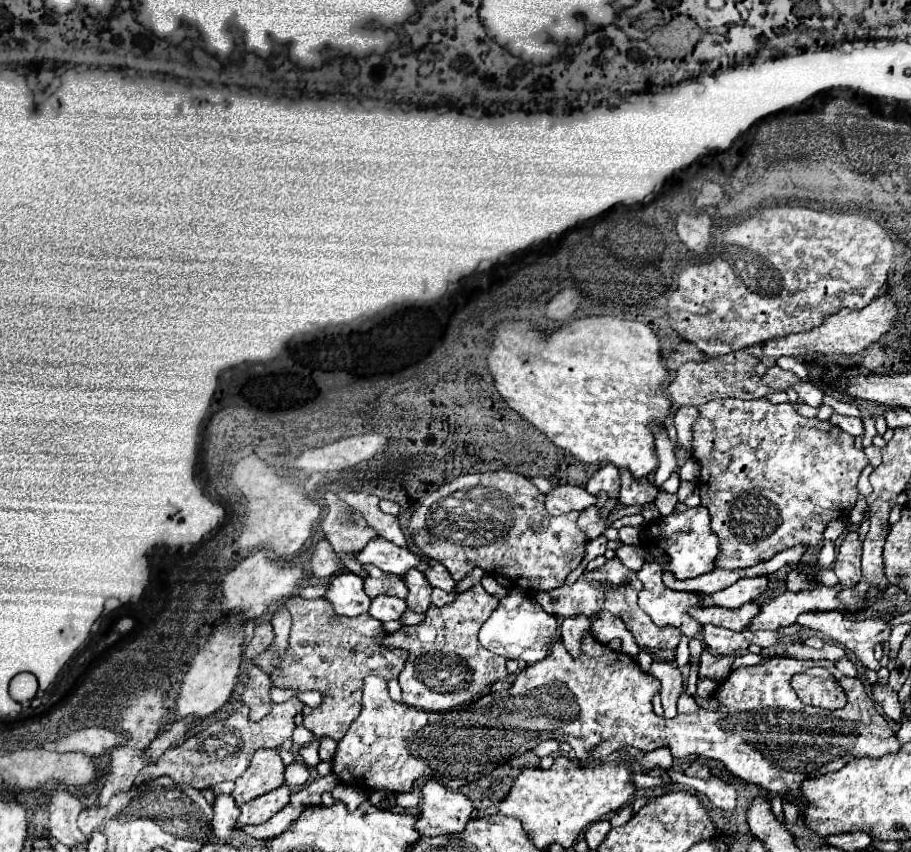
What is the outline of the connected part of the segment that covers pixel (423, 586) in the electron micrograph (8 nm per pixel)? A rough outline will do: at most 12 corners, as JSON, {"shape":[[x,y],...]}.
{"shape":[[410,568],[402,576],[412,612],[426,612],[432,586],[424,574]]}

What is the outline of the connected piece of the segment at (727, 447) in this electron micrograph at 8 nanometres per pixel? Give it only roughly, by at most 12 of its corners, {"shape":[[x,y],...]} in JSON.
{"shape":[[792,404],[692,424],[714,568],[848,520],[868,458]]}

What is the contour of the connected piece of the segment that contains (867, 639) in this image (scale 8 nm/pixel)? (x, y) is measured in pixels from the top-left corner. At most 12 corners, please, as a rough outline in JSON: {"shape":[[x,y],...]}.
{"shape":[[804,612],[798,624],[852,650],[880,670],[874,646],[890,636],[880,618]]}

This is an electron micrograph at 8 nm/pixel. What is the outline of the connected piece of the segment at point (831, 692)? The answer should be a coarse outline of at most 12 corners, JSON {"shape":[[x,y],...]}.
{"shape":[[826,668],[792,676],[808,706],[838,710],[844,690]]}

